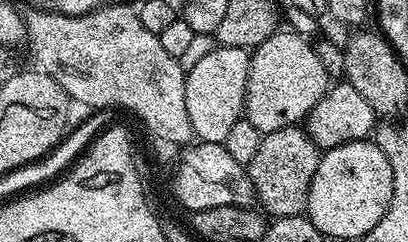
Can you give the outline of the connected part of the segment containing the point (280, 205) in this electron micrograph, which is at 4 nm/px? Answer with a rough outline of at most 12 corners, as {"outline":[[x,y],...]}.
{"outline":[[300,124],[246,167],[259,209],[304,214],[321,153]]}

